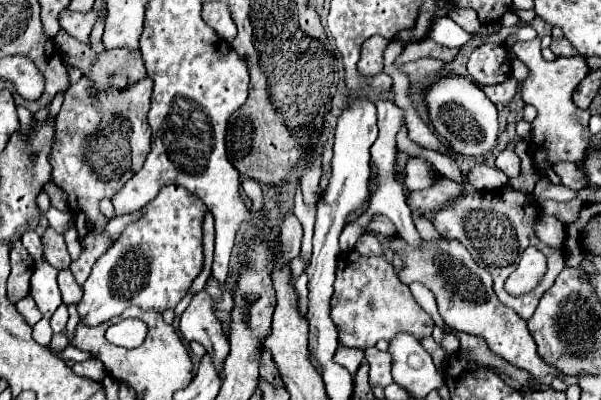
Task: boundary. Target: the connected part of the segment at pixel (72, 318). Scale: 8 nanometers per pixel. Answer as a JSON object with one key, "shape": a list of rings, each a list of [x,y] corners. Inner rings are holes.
{"shape":[[[69,305],[68,312],[69,312],[69,319],[67,321],[67,339],[69,339],[69,343],[73,345],[74,331],[80,319],[75,305]]]}

